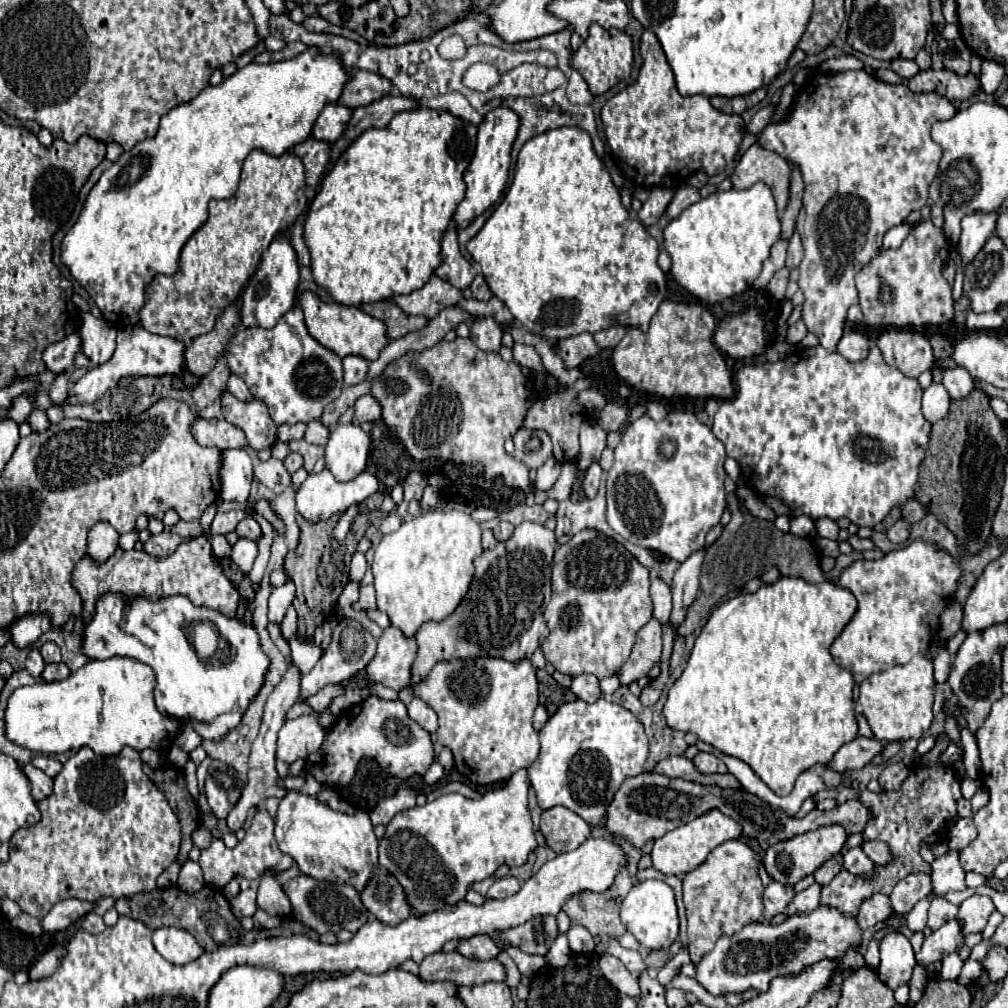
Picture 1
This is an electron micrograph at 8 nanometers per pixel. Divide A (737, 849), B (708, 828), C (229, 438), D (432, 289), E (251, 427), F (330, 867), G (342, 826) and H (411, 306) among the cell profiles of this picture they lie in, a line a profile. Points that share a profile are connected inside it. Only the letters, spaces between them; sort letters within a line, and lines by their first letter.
A
B
C
D H
E
F G

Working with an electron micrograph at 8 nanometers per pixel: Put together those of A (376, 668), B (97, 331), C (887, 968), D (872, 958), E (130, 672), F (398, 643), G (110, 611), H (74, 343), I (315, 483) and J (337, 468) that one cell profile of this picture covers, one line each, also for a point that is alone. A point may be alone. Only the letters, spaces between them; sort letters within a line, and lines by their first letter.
A F
B
C
D
E
G
H
I
J

